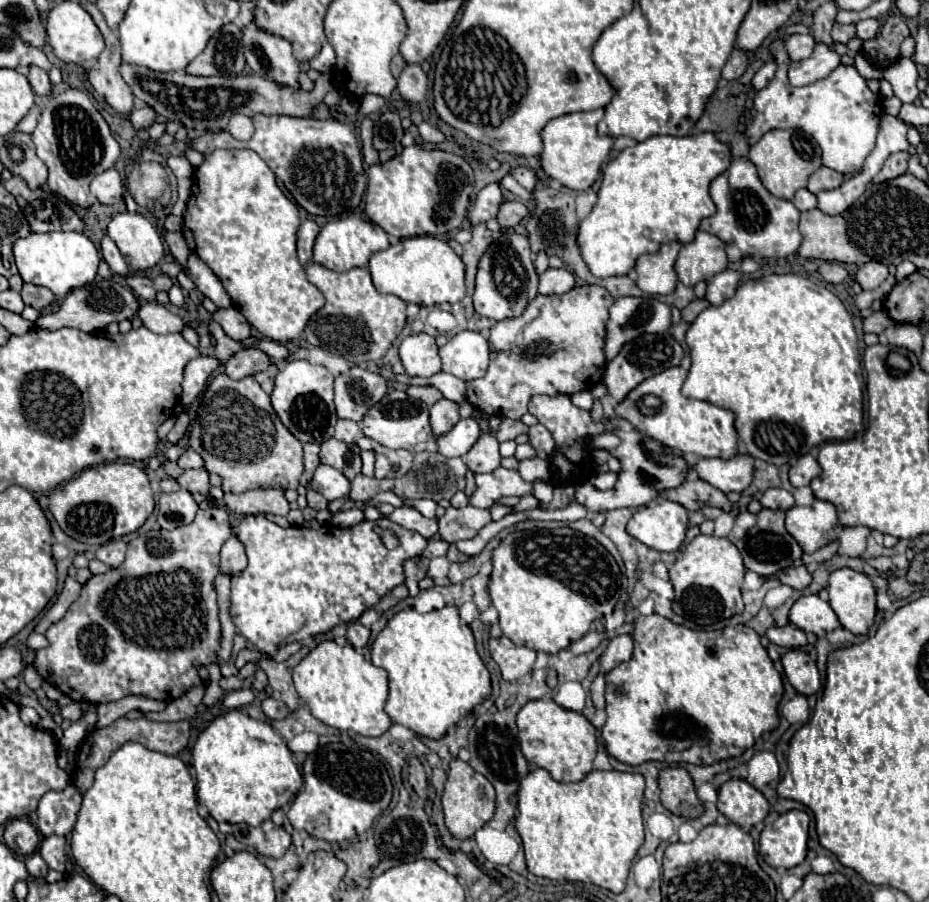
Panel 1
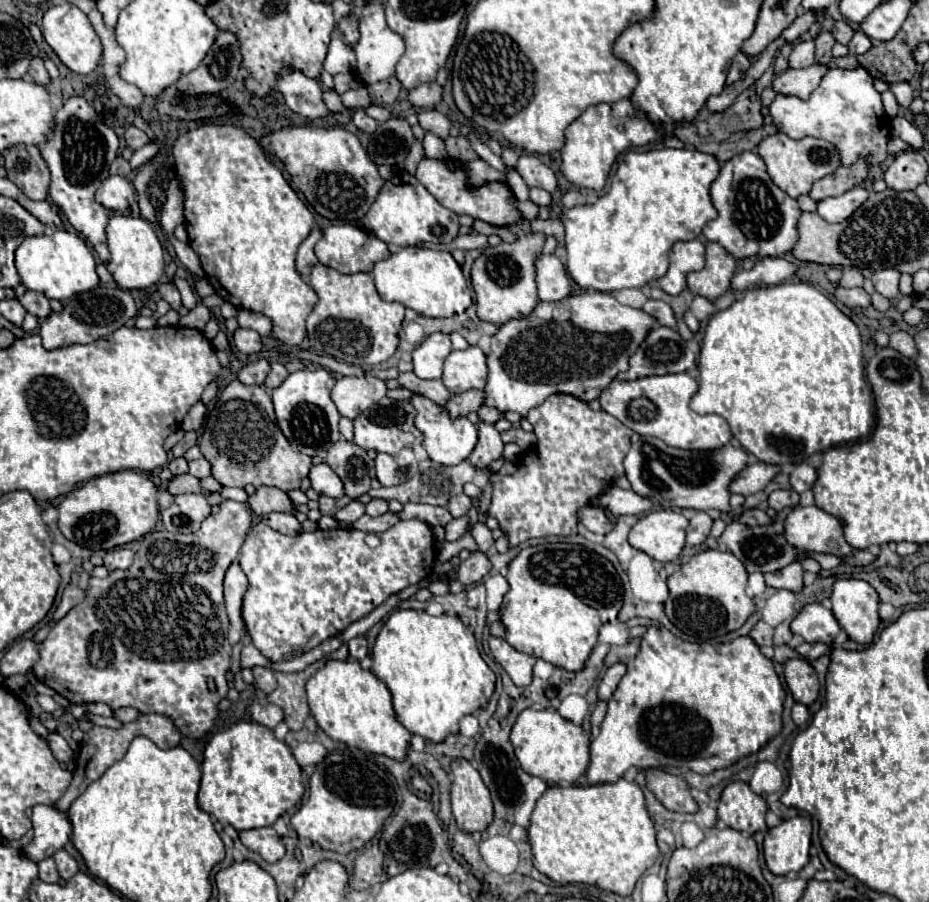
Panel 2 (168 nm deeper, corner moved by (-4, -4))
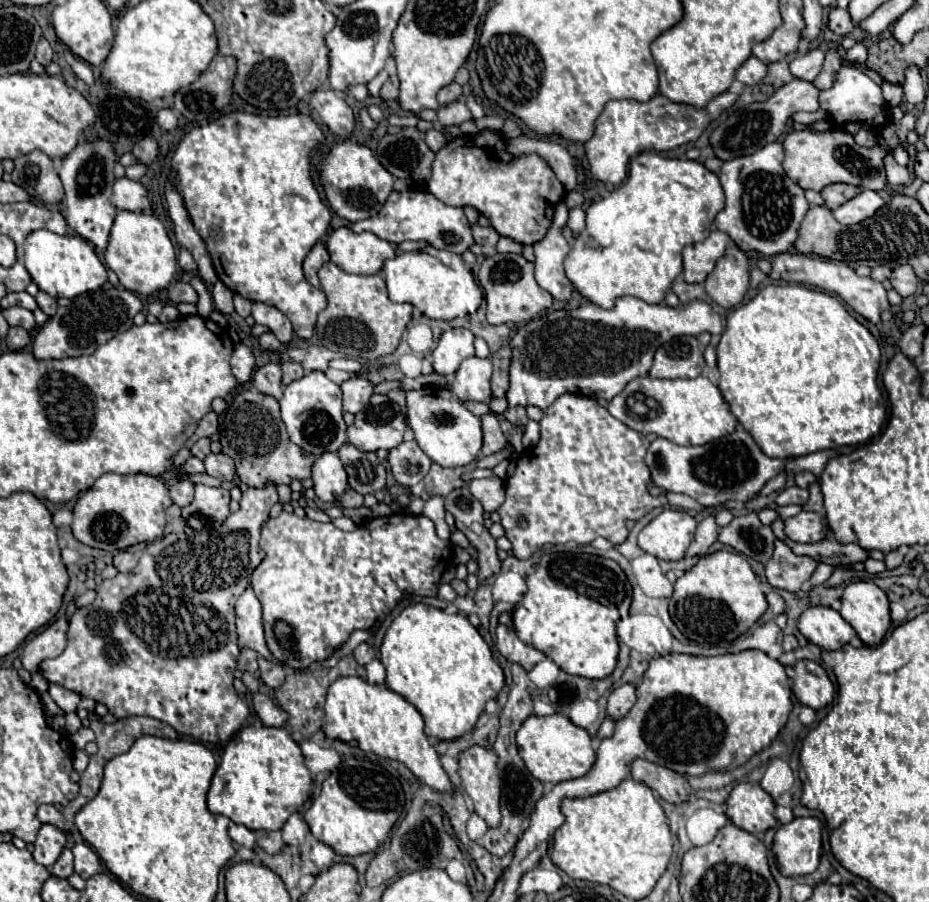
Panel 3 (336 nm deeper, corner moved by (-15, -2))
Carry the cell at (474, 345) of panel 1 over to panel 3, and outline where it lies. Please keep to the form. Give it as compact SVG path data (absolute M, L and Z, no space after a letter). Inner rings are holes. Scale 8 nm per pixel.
M471 356L463 360L459 370L455 372L451 390L459 400L489 402L491 400L489 380L491 380L491 358Z

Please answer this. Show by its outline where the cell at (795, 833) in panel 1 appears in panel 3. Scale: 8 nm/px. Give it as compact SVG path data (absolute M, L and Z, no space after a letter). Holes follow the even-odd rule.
M795 818L775 832L773 852L783 876L805 876L817 870L822 845L819 818Z

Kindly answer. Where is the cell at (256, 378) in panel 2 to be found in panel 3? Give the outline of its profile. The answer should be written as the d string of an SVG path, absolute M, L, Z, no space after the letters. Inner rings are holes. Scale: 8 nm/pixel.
M267 362L261 368L257 368L257 372L253 376L253 384L259 392L281 400L283 390L281 390L281 368L279 368L279 364Z

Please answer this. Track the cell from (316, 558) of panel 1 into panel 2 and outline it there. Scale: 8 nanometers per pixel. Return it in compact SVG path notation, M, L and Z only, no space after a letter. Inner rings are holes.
M400 520L386 532L378 534L380 544L370 548L366 544L368 532L362 530L314 530L300 532L296 536L286 536L264 522L256 522L240 550L240 568L248 578L248 590L244 596L244 622L252 644L272 662L292 660L294 656L318 646L322 640L336 636L348 624L368 616L376 606L380 606L388 596L404 590L410 584L432 574L434 556L434 536L430 526L420 520Z

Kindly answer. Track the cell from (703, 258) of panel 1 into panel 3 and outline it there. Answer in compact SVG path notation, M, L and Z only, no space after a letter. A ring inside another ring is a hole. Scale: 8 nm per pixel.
M733 242L703 283L705 292L723 308L737 306L749 288L749 258Z

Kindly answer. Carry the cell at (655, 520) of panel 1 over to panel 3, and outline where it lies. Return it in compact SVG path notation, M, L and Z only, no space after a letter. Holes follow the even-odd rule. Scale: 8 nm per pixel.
M665 508L639 532L639 548L659 560L681 560L693 542L697 520L679 508Z

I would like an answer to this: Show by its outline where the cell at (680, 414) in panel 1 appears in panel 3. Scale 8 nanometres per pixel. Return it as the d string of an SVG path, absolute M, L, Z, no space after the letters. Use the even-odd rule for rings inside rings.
M639 376L609 402L607 410L637 432L657 434L683 446L707 444L719 436L727 436L727 432L733 432L737 426L737 420L729 412L719 388L705 376L675 380Z

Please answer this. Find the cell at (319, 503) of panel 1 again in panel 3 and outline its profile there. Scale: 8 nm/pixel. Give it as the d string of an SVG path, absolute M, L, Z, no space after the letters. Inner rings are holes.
M347 490L339 498L339 504L341 504L341 508L359 508L359 506L363 506L363 496L355 490Z

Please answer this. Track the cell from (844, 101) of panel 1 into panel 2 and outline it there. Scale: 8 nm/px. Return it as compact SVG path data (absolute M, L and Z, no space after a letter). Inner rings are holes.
M858 66L856 70L828 68L820 86L810 94L810 100L800 100L796 96L778 94L770 106L774 126L786 136L800 140L806 136L822 138L832 142L842 156L842 164L850 166L864 156L870 166L886 160L886 144L890 138L890 118L884 112L880 92L872 86L872 76Z

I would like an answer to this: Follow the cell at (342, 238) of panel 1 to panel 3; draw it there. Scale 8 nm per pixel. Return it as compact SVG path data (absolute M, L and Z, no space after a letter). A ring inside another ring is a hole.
M337 228L327 240L331 262L349 274L377 274L383 262L395 258L391 242L373 232L353 232L351 228Z

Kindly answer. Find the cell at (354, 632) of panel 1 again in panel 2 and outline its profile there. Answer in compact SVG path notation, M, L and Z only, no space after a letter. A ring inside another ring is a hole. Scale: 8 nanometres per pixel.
M356 636L348 642L348 650L350 650L350 658L352 660L362 660L364 656L368 656L368 642L364 636Z

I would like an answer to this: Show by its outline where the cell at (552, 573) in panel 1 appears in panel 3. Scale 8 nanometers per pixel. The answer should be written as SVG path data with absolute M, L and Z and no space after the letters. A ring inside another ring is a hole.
M549 552L539 558L535 572L525 580L527 592L513 610L517 636L551 658L567 674L585 678L609 676L619 652L615 624L627 618L620 617L618 606L631 590L621 566L609 558Z

